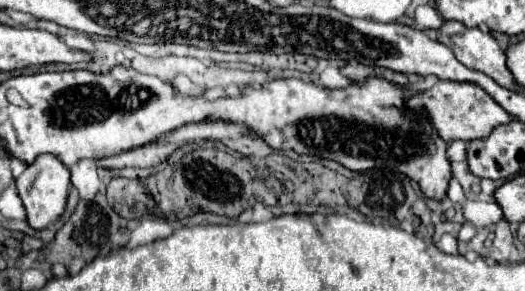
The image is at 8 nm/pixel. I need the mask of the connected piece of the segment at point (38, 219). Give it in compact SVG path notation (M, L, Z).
M42 154L38 156L38 160L34 160L34 164L26 166L20 178L16 178L16 188L26 206L28 224L34 230L44 230L50 222L58 220L66 208L66 198L70 190L70 170L56 156Z

